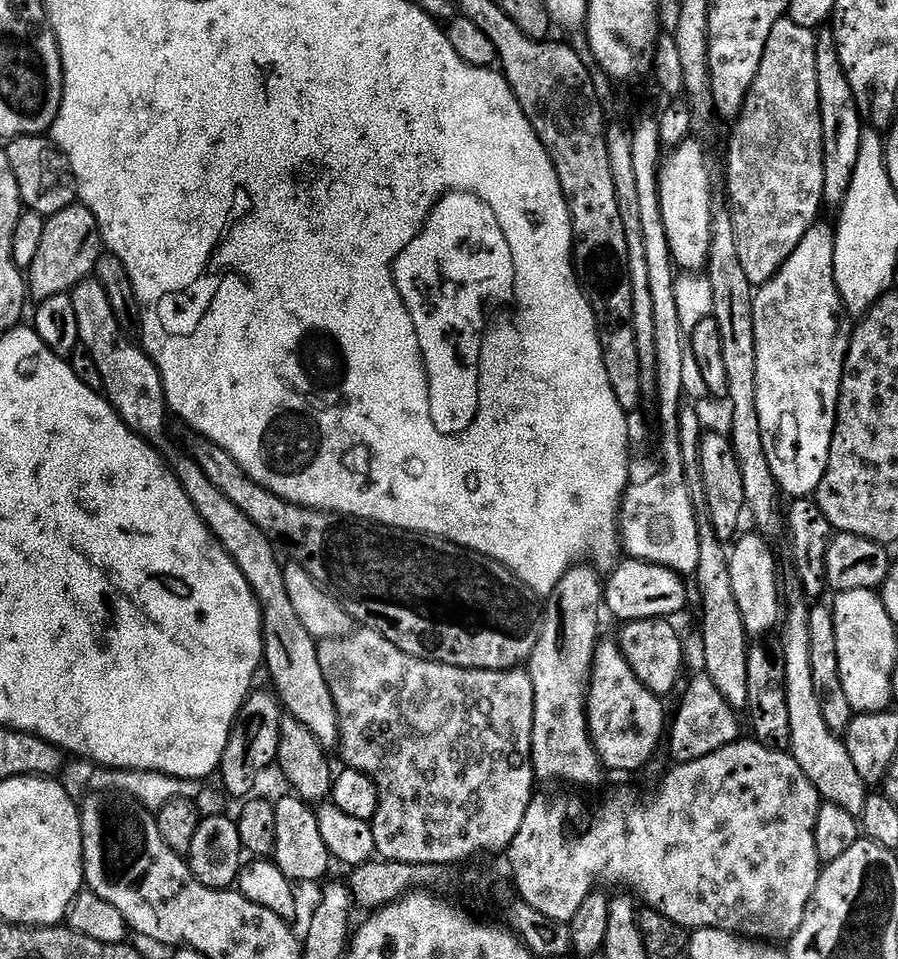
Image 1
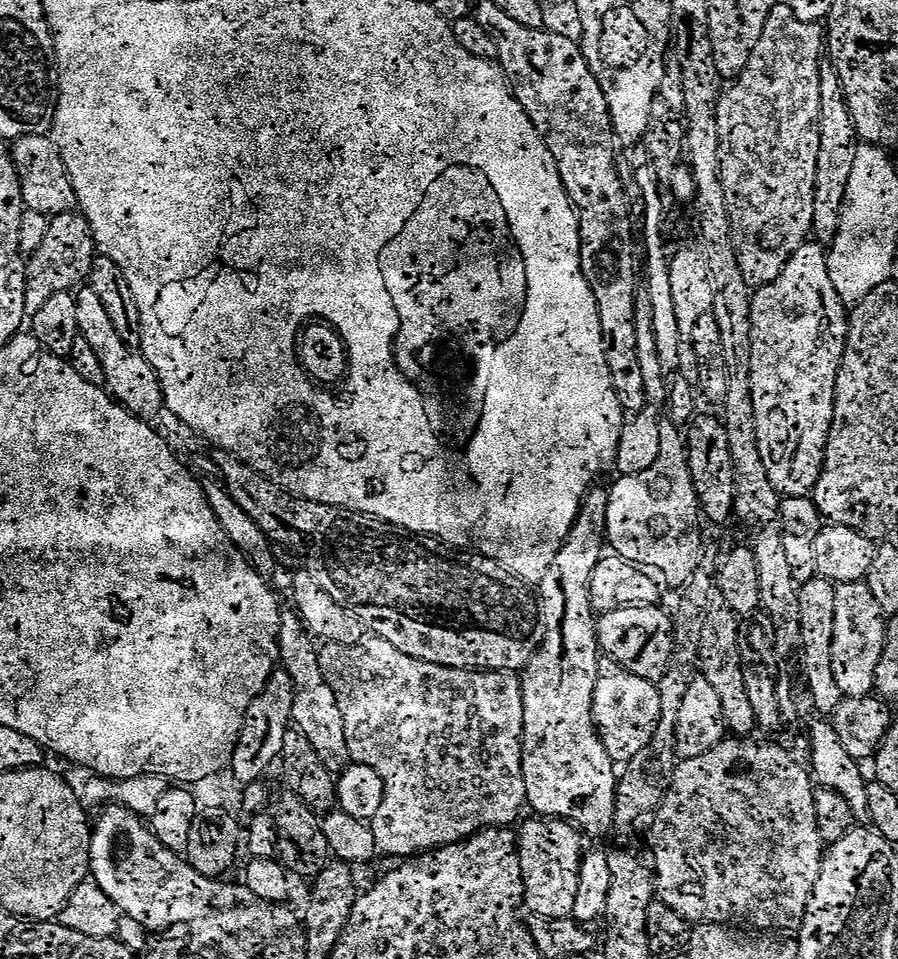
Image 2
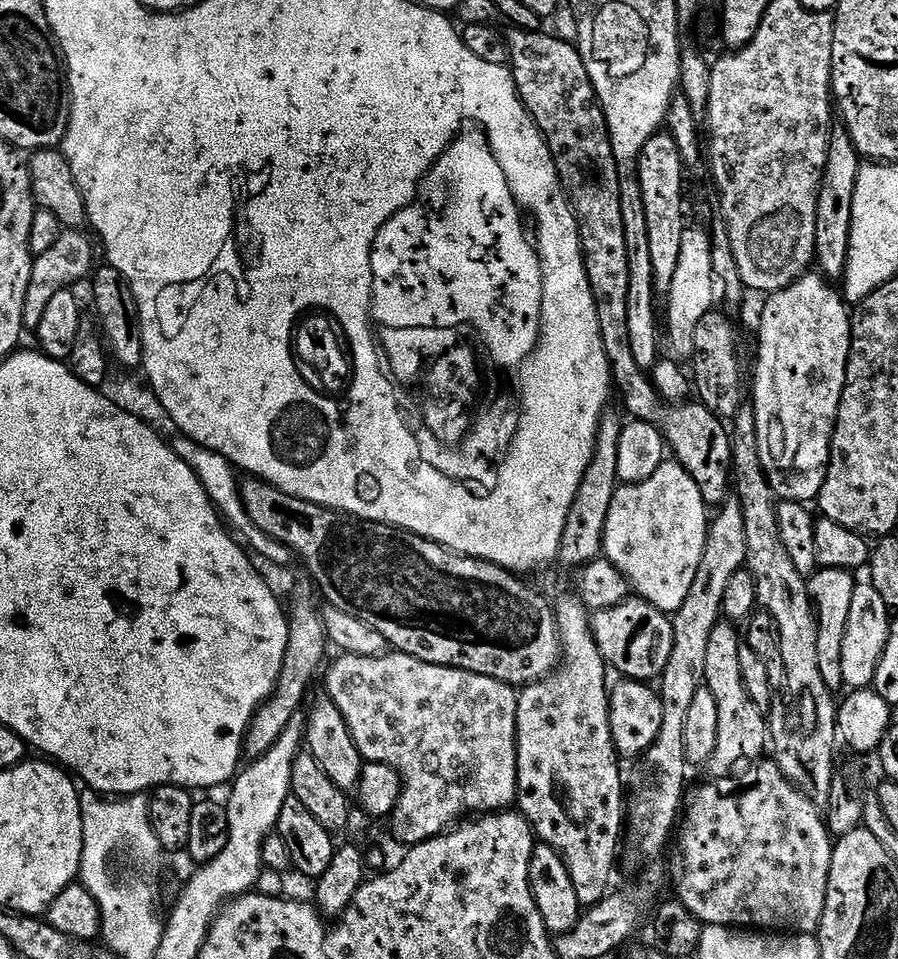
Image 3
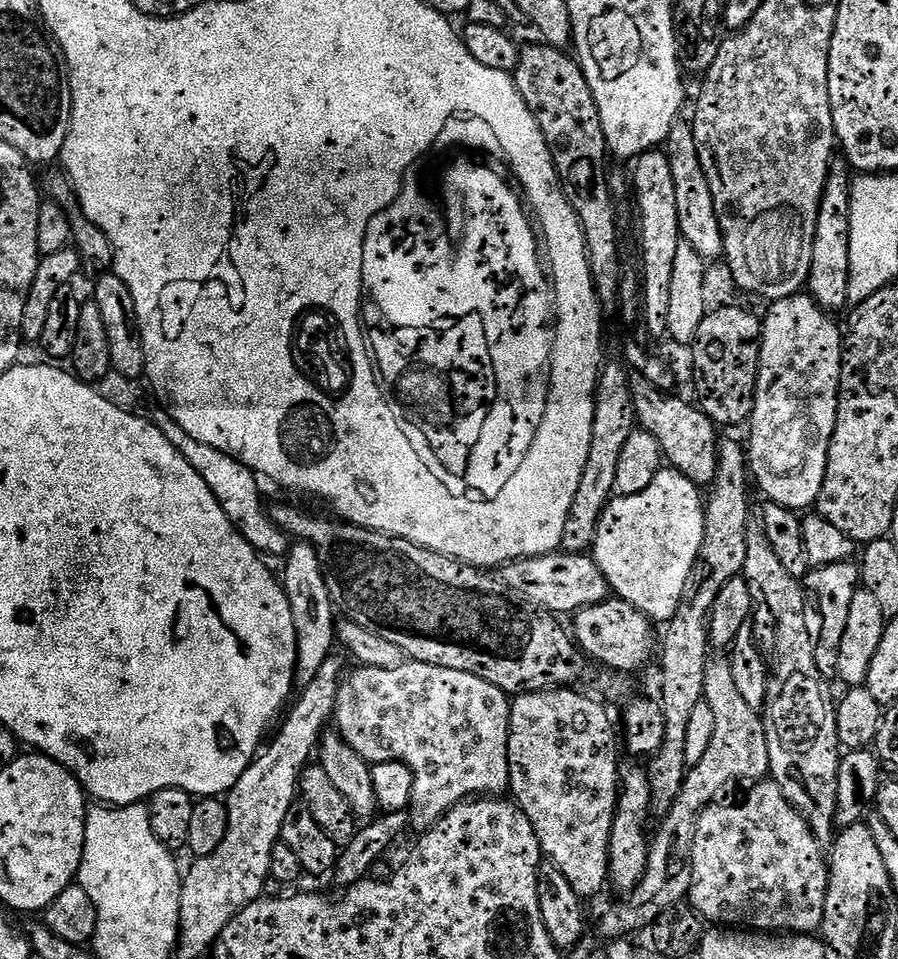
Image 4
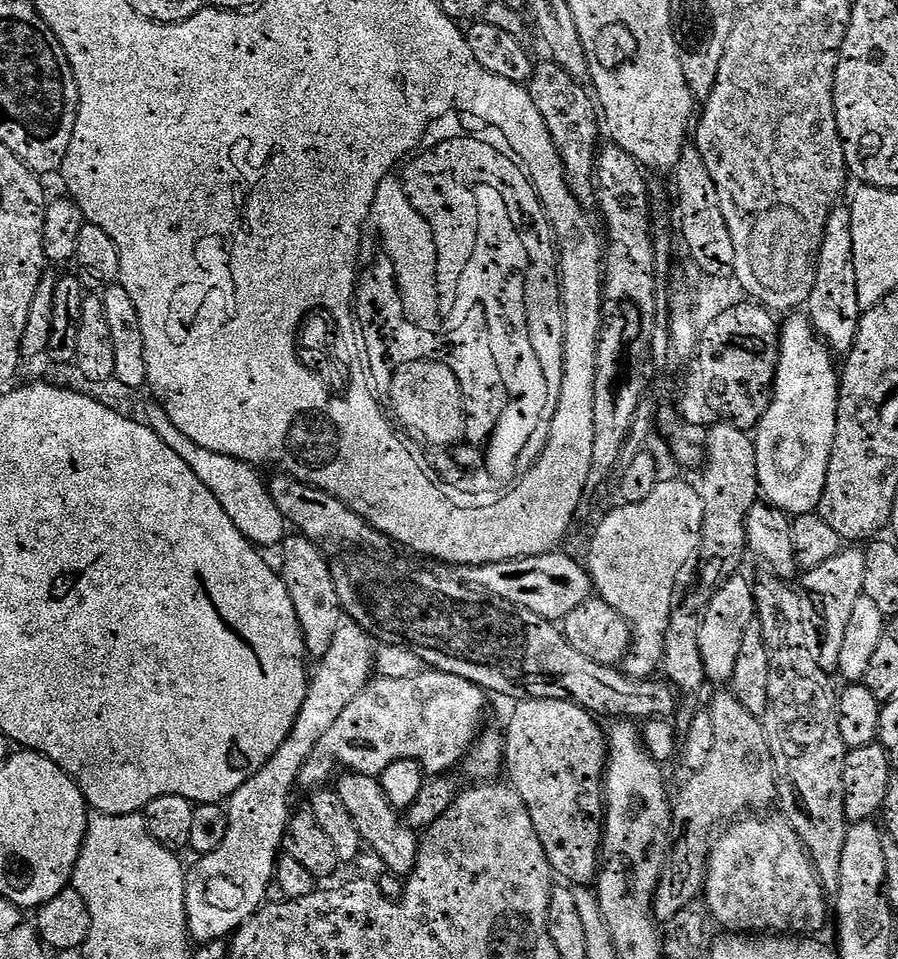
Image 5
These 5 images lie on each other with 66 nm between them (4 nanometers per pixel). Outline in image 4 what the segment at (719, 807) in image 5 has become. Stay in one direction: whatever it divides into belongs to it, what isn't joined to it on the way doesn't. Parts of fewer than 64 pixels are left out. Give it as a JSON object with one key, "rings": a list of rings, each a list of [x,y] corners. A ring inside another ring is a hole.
{"rings":[[[709,659],[706,666],[706,686],[704,687],[704,700],[714,710],[714,738],[710,738],[710,750],[702,757],[702,762],[691,765],[687,769],[684,785],[679,794],[676,795],[676,801],[668,811],[668,815],[659,821],[660,829],[655,829],[654,837],[650,842],[648,854],[648,866],[646,874],[638,882],[638,886],[627,893],[626,898],[621,904],[616,904],[600,920],[600,932],[605,936],[605,941],[611,942],[621,938],[631,937],[631,932],[640,932],[651,929],[652,923],[666,910],[683,905],[688,899],[688,891],[692,885],[692,866],[690,857],[692,855],[692,843],[696,837],[696,823],[700,820],[700,813],[717,799],[716,796],[728,783],[732,776],[756,776],[752,778],[764,778],[769,775],[768,763],[770,754],[768,753],[768,743],[764,733],[764,721],[761,713],[750,710],[746,702],[742,699],[742,693],[738,690],[734,682],[732,673],[731,659],[716,660]]]}

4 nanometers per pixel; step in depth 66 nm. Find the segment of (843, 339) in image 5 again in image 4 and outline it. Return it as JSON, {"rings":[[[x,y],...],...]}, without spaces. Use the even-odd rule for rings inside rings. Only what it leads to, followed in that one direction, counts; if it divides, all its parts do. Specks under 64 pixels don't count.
{"rings":[[[843,158],[833,159],[822,202],[818,206],[818,222],[814,230],[814,254],[810,258],[807,291],[821,308],[836,314],[839,308],[849,307],[850,294],[850,165]]]}

